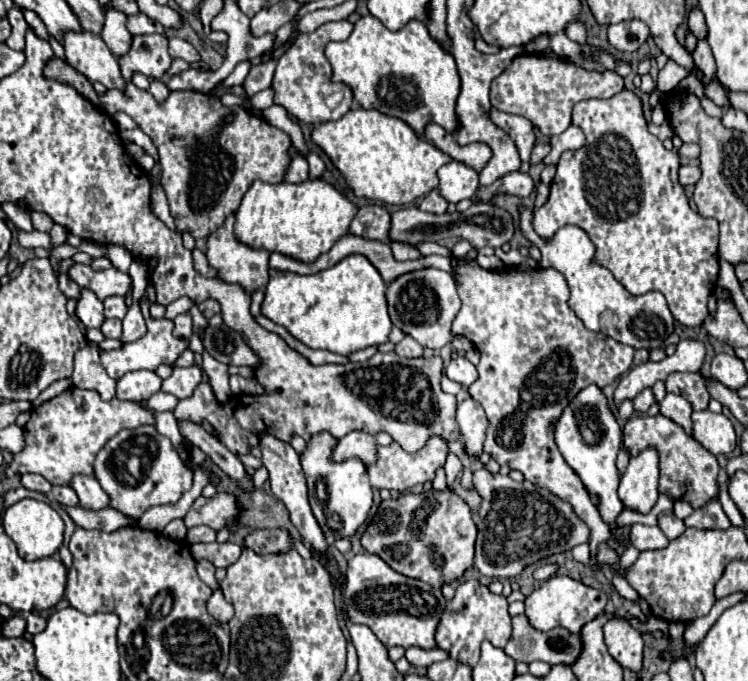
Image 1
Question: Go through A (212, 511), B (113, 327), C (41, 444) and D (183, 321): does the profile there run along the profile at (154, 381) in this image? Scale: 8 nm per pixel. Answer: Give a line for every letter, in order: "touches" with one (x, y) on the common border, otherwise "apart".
A: apart
B: apart
C: touches (128, 400)
D: apart

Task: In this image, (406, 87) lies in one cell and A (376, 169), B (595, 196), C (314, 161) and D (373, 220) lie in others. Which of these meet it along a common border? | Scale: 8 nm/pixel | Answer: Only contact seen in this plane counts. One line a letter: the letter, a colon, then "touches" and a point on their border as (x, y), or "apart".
A: touches (391, 116)
B: apart
C: apart
D: apart

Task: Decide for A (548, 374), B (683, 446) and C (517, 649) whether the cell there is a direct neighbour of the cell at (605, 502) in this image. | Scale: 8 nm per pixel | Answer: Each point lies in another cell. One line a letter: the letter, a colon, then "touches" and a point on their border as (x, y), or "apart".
A: touches (557, 444)
B: touches (622, 437)
C: apart

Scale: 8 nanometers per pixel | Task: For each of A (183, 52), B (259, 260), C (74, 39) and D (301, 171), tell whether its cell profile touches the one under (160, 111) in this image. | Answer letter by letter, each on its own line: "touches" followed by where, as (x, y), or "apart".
A: apart
B: touches (220, 225)
C: touches (79, 70)
D: touches (286, 169)

